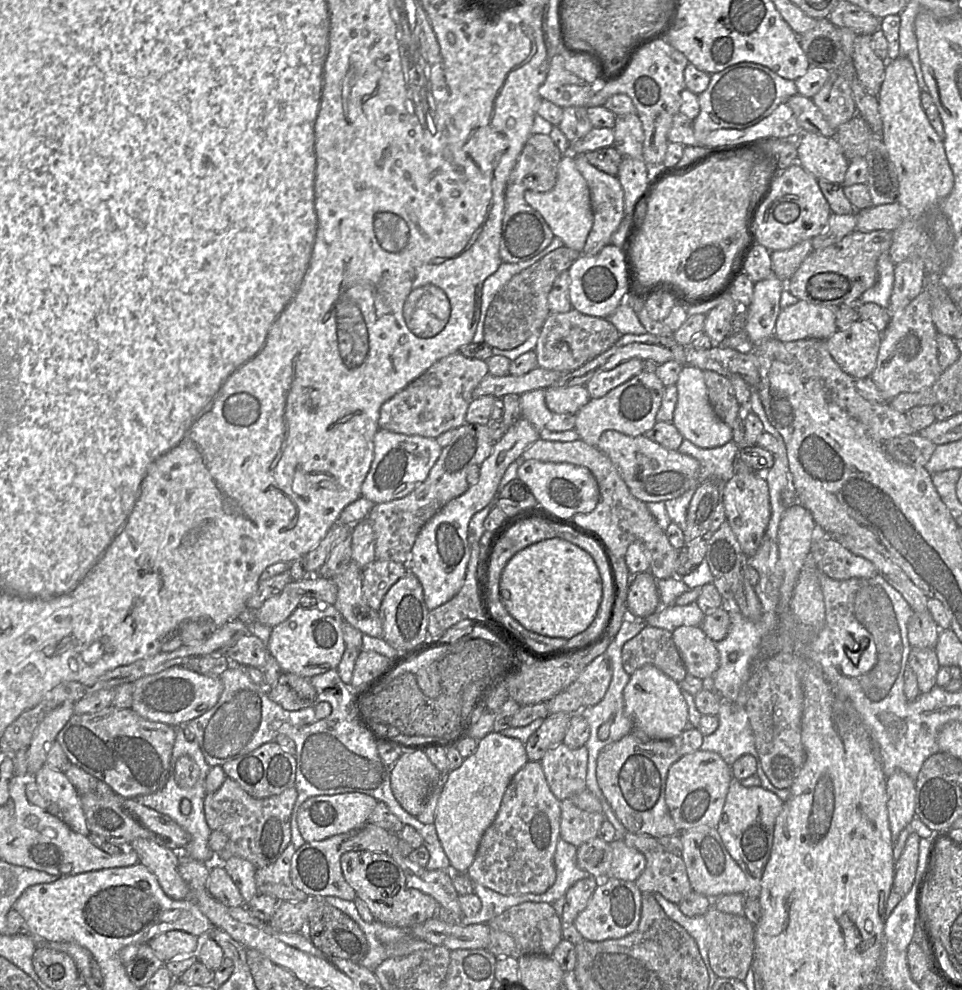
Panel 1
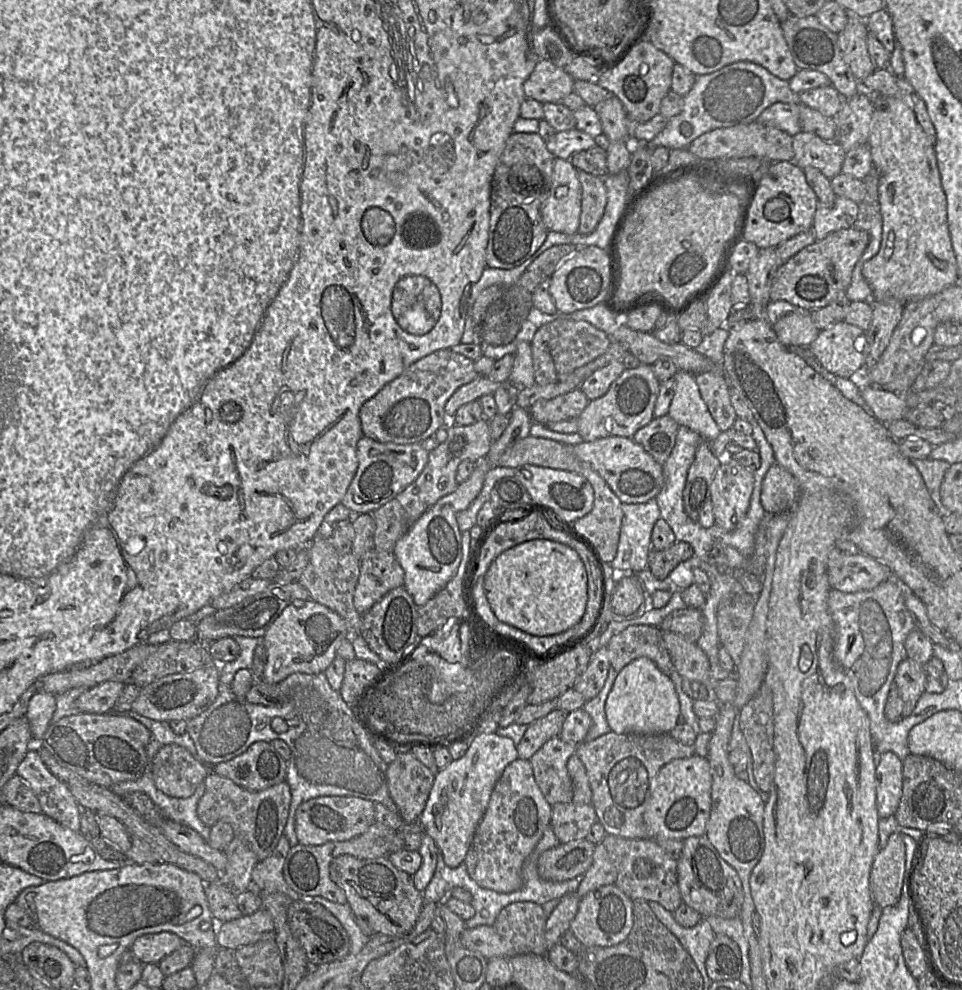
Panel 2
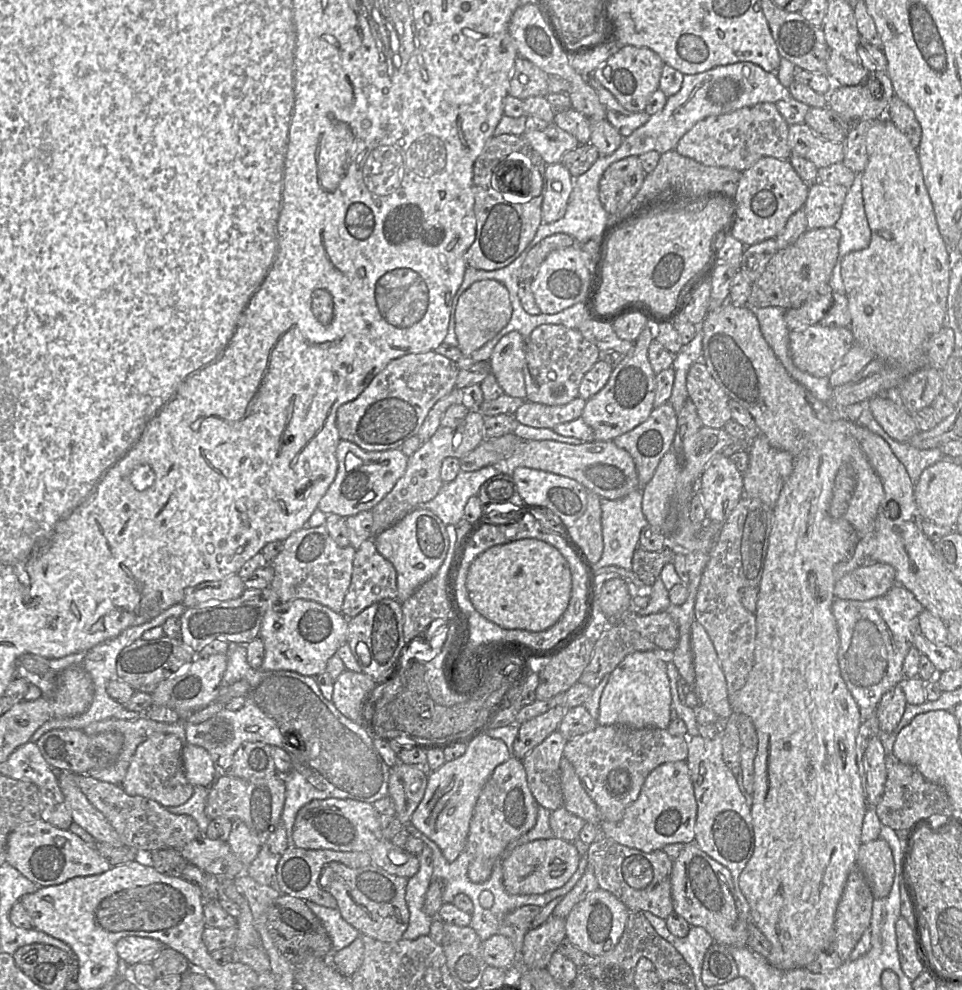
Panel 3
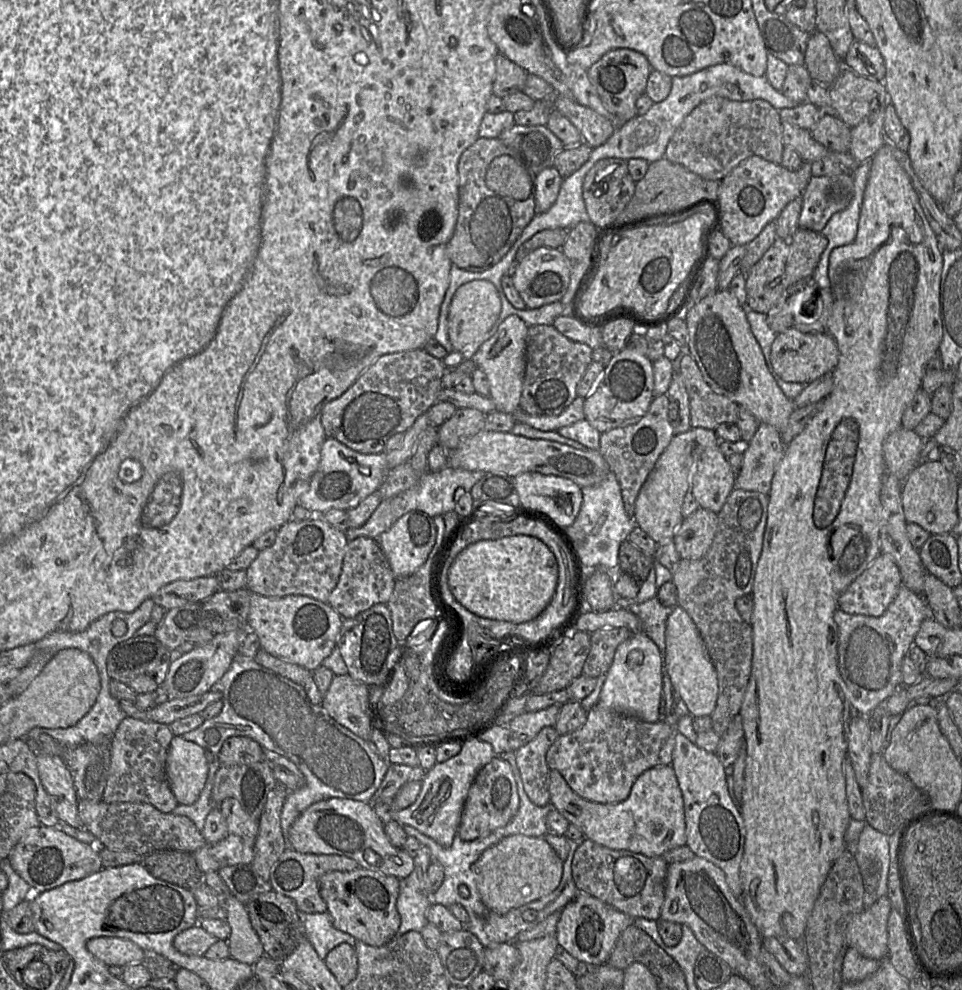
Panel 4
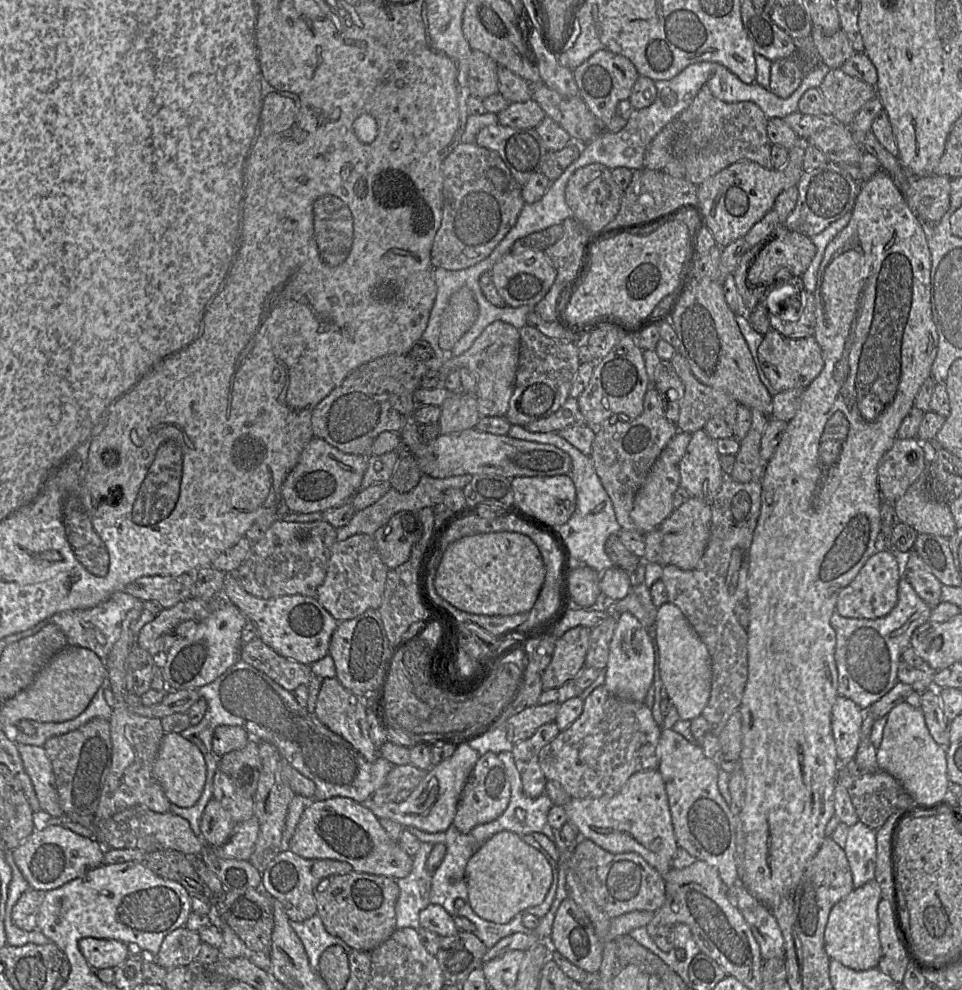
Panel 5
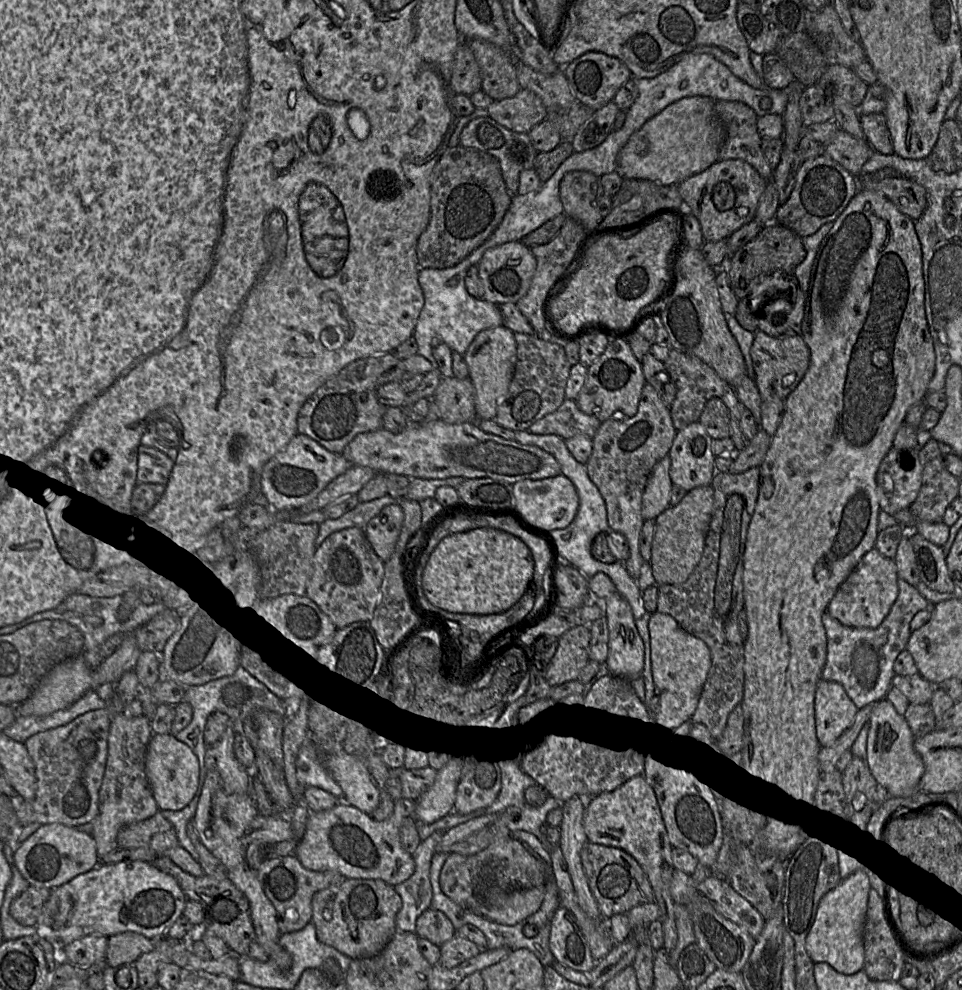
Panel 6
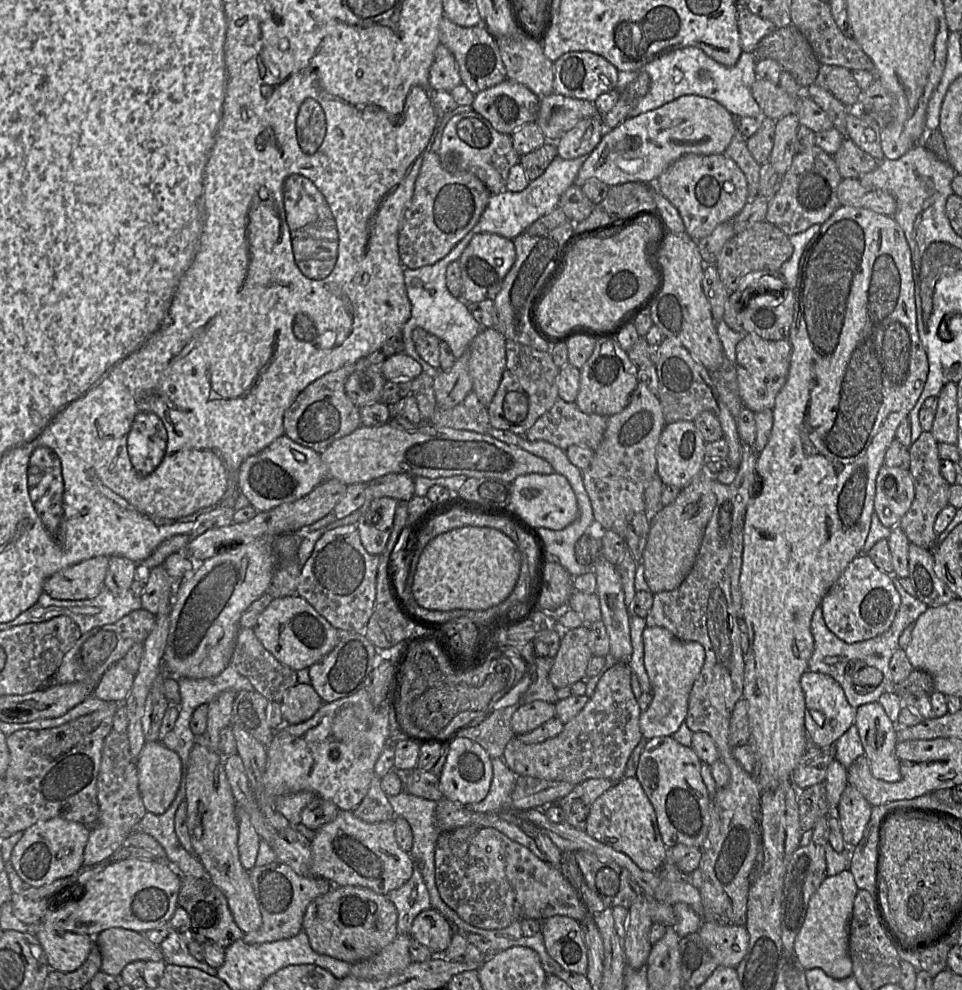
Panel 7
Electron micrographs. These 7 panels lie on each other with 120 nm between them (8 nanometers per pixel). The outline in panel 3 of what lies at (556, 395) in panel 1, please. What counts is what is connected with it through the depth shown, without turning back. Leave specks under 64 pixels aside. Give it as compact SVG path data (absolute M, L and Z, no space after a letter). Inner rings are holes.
M580 396L562 406L547 406L525 401L514 416L521 424L533 428L553 429L559 424L580 418L585 404L586 400Z

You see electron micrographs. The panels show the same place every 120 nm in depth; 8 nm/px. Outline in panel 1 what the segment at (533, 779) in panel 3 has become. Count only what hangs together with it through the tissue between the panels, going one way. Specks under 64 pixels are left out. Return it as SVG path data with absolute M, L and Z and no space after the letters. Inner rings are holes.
M562 742L547 751L540 764L551 792L559 801L586 789L588 751L585 746L570 749Z

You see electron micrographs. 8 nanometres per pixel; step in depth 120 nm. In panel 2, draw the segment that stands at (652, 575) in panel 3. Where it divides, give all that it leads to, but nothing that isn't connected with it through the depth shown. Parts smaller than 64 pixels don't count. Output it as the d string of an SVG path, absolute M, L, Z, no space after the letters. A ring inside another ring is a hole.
M676 542L665 550L651 550L648 554L647 568L651 574L660 580L669 574L682 562L694 557L694 551L687 542Z

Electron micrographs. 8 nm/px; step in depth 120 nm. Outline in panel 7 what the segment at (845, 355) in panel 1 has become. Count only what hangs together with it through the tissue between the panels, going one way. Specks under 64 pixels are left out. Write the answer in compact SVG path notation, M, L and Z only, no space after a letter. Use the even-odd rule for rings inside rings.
M748 333L736 345L738 394L743 406L754 413L773 409L779 391L786 383L790 368L792 345L789 339L765 340L756 333Z

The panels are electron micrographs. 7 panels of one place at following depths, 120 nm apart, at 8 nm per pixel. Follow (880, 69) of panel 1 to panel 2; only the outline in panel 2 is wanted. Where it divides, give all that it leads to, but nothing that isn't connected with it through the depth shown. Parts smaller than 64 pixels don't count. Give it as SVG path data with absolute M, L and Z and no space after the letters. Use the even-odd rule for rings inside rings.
M851 13L845 28L838 33L843 59L858 81L865 80L877 69L867 49L869 34L864 20Z

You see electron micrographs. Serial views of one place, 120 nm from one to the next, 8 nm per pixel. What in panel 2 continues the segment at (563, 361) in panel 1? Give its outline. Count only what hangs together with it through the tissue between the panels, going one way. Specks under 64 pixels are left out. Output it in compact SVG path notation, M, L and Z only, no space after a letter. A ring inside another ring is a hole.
M558 318L544 324L535 333L533 340L530 343L535 383L538 385L547 385L566 378L576 369L583 367L604 354L611 343L608 334L585 321Z

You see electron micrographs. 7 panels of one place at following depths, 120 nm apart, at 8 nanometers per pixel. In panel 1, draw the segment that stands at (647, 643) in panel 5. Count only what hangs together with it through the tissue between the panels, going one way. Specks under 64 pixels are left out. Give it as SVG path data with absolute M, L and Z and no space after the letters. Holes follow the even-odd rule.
M652 665L637 669L623 691L624 712L633 723L633 732L637 738L671 740L688 726L688 708L682 696L680 685Z

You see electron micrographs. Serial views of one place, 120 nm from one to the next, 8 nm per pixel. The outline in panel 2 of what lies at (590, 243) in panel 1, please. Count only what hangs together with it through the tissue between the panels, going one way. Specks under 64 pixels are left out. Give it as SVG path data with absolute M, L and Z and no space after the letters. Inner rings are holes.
M577 170L581 184L581 214L578 233L592 233L603 217L607 204L607 190L603 178Z

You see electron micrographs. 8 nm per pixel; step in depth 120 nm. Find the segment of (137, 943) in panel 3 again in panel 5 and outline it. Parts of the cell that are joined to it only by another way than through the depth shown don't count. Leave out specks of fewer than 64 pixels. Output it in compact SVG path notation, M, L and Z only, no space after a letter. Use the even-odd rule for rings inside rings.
M87 937L79 940L78 947L95 971L114 969L132 955L128 944L115 939Z

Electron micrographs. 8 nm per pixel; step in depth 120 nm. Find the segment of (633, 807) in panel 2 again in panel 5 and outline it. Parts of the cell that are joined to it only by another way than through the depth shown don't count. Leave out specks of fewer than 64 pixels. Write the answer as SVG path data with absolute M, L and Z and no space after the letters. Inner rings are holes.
M601 685L584 700L581 715L540 750L539 766L547 780L559 782L573 798L610 796L620 790L633 773L657 769L659 760L656 747L661 731L644 702L618 697Z

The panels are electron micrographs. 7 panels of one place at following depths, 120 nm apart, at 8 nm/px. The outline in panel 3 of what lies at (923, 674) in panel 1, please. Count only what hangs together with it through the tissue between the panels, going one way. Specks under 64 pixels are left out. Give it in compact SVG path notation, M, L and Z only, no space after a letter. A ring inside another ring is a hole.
M901 682L882 696L875 709L881 733L890 733L895 729L903 716L906 705Z

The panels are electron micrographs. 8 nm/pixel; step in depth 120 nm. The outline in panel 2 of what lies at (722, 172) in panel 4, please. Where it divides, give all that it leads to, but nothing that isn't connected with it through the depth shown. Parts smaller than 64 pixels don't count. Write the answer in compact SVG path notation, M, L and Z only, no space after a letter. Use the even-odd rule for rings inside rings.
M758 121L716 128L694 139L687 150L701 160L757 157L770 162L793 161L792 136L772 125L763 125Z

